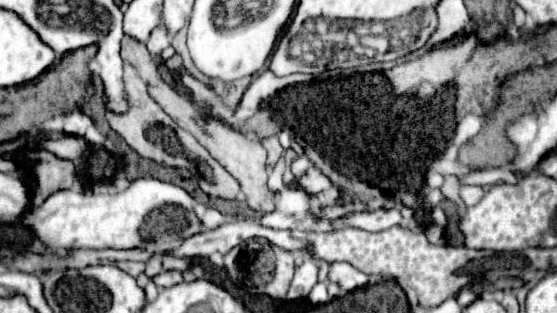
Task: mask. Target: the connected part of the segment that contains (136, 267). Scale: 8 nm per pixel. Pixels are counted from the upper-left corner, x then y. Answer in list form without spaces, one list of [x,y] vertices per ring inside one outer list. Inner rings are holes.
[[[119,261],[117,265],[119,265],[123,271],[127,271],[131,277],[137,277],[139,273],[145,271],[145,263],[141,263],[141,261]]]

